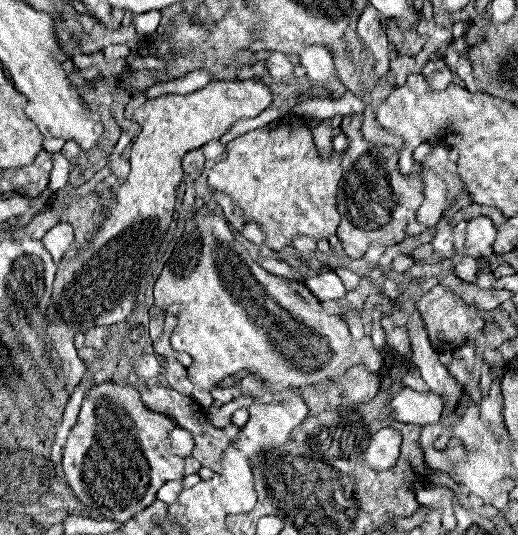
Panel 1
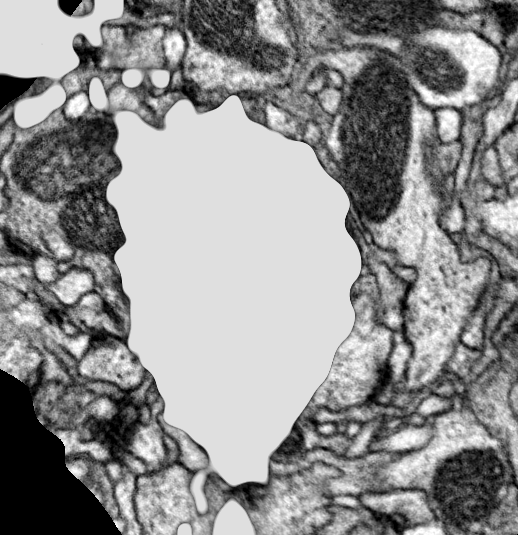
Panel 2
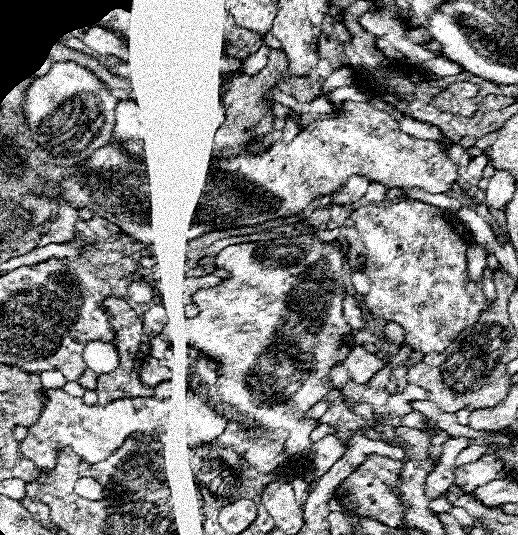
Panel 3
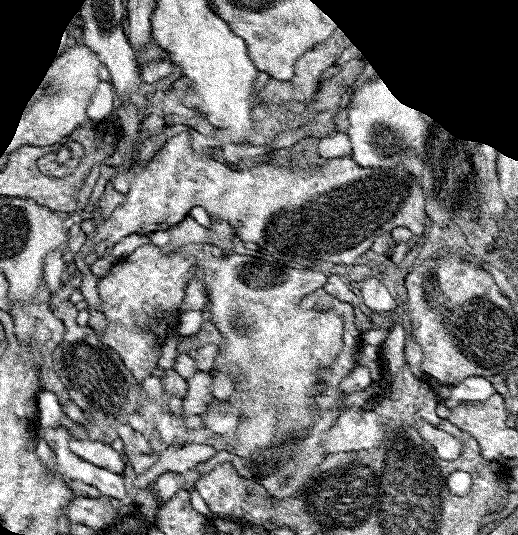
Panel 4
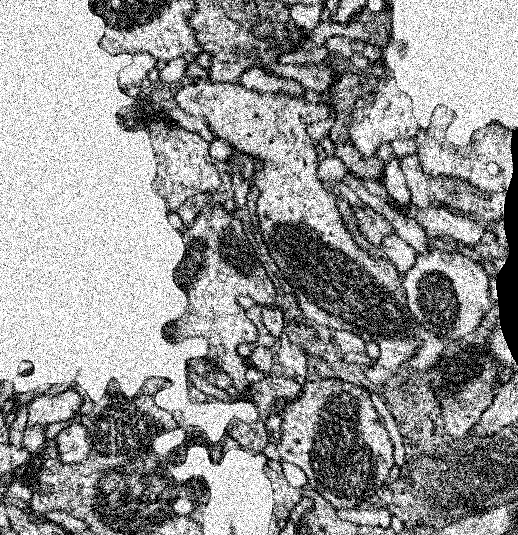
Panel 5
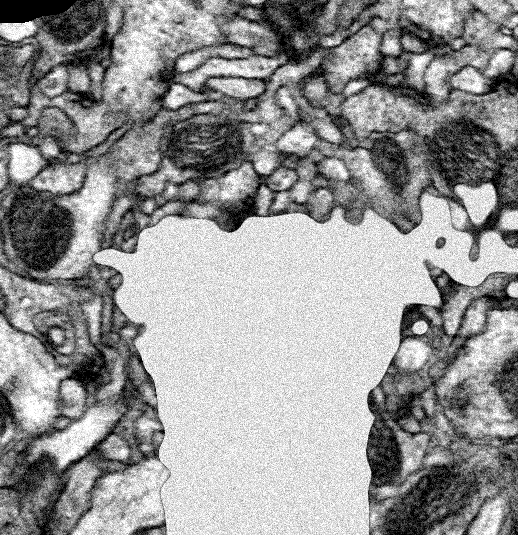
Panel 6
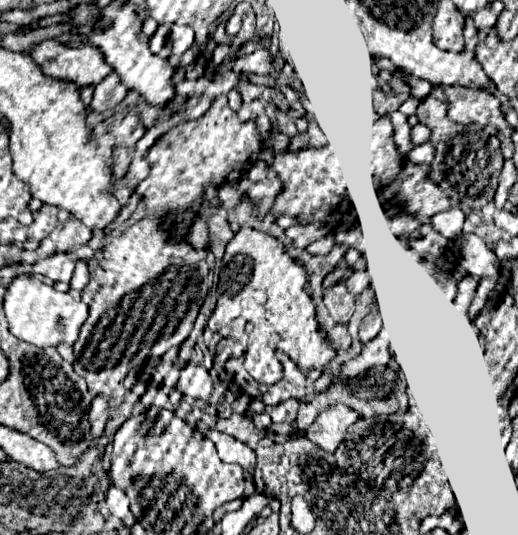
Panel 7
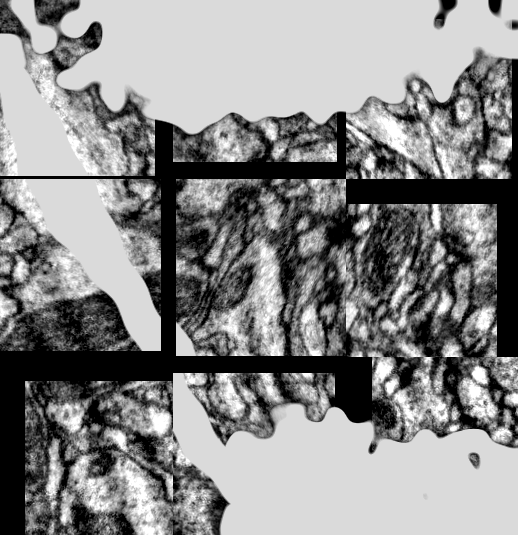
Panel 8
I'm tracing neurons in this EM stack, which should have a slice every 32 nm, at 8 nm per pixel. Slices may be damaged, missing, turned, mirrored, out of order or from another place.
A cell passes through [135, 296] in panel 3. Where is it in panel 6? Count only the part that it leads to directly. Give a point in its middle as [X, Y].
[410, 354]

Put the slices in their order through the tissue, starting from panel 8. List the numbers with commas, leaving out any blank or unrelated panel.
8, 7, 6, 4, 2, 5, 1, 3

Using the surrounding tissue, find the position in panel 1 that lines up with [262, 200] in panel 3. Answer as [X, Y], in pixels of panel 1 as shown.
[144, 230]

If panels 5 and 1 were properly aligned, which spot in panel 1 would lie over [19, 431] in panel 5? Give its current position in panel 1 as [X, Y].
[444, 431]

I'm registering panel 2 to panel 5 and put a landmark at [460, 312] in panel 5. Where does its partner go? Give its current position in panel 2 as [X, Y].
[443, 46]

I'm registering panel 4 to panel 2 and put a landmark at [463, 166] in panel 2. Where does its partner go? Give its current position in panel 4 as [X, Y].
[291, 137]

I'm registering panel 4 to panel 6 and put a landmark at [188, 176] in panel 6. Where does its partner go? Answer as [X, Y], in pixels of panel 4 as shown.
[92, 337]

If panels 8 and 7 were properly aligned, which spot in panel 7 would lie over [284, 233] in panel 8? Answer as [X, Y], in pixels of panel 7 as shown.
[273, 226]

